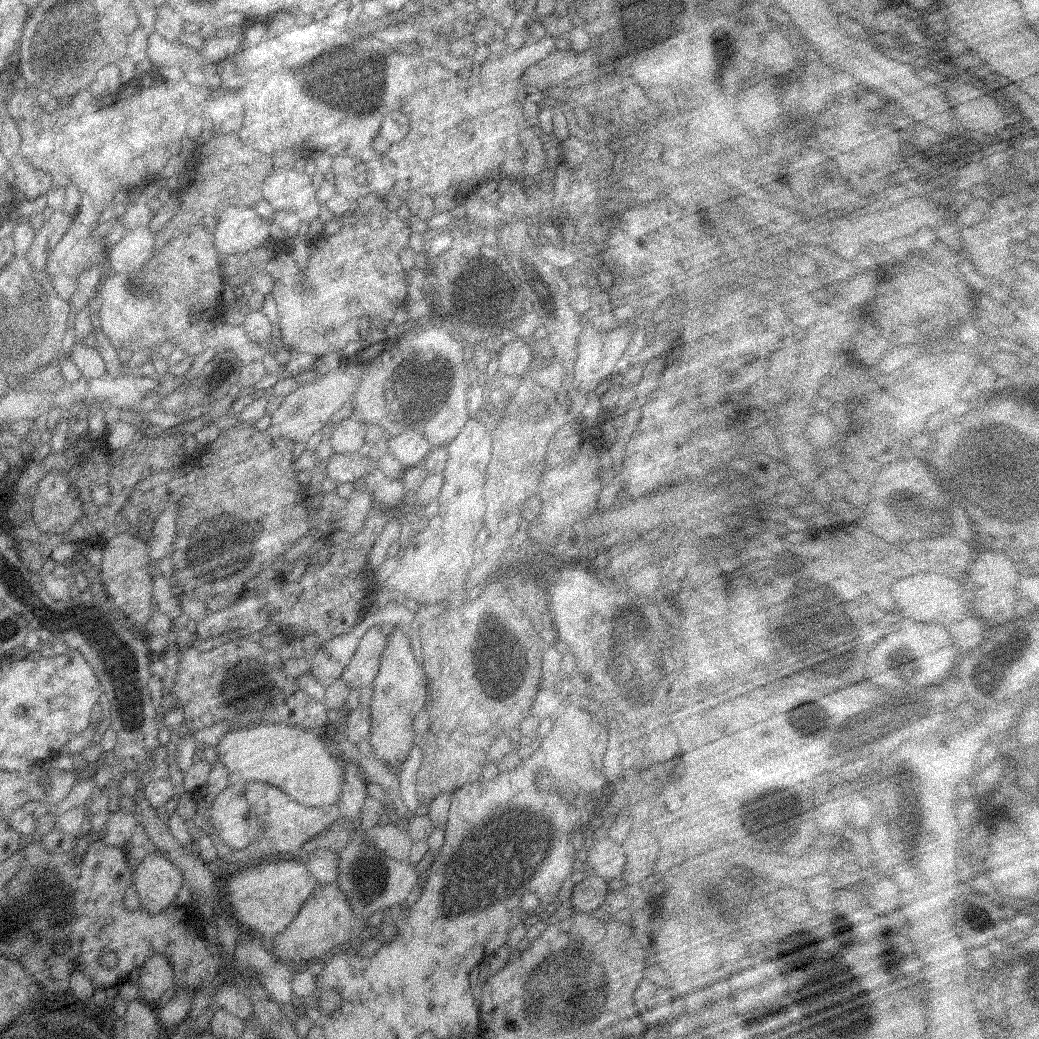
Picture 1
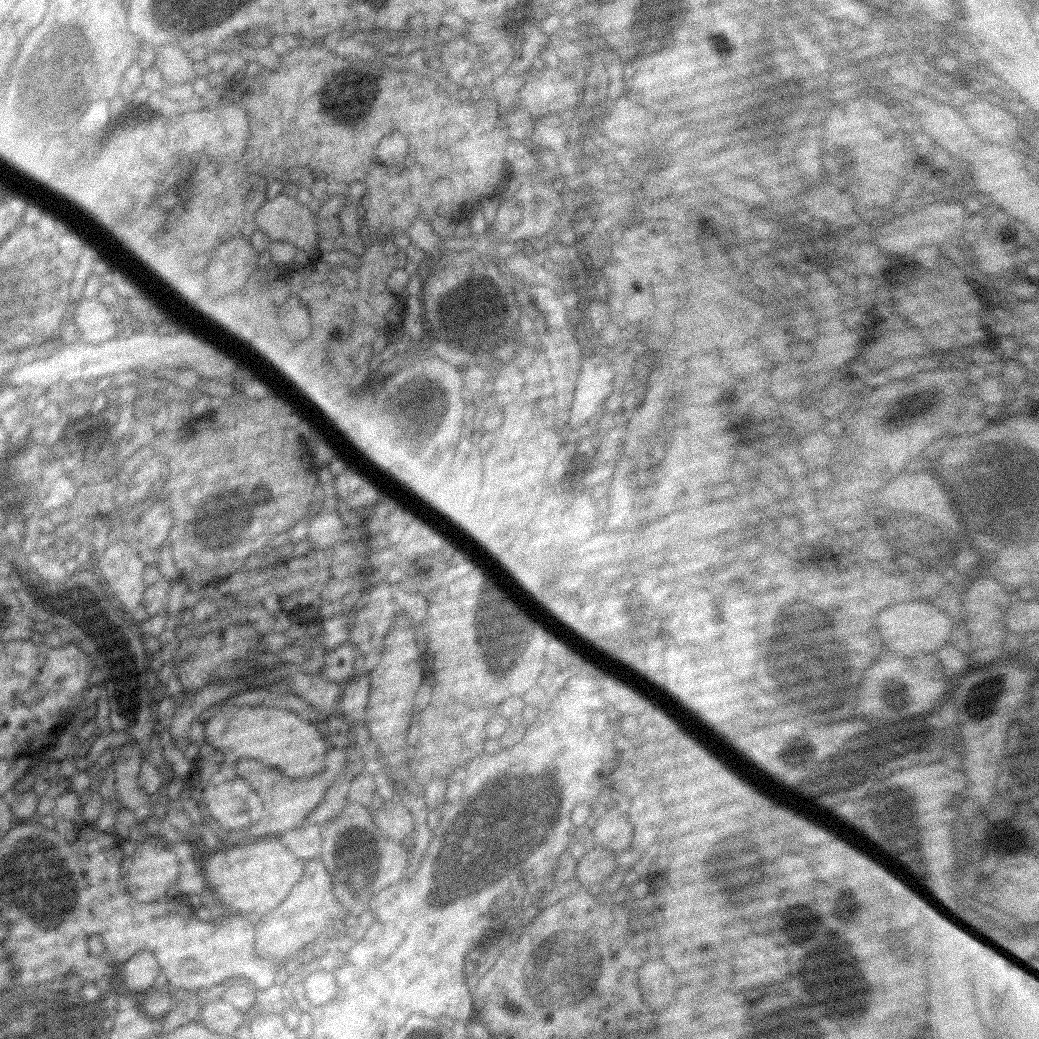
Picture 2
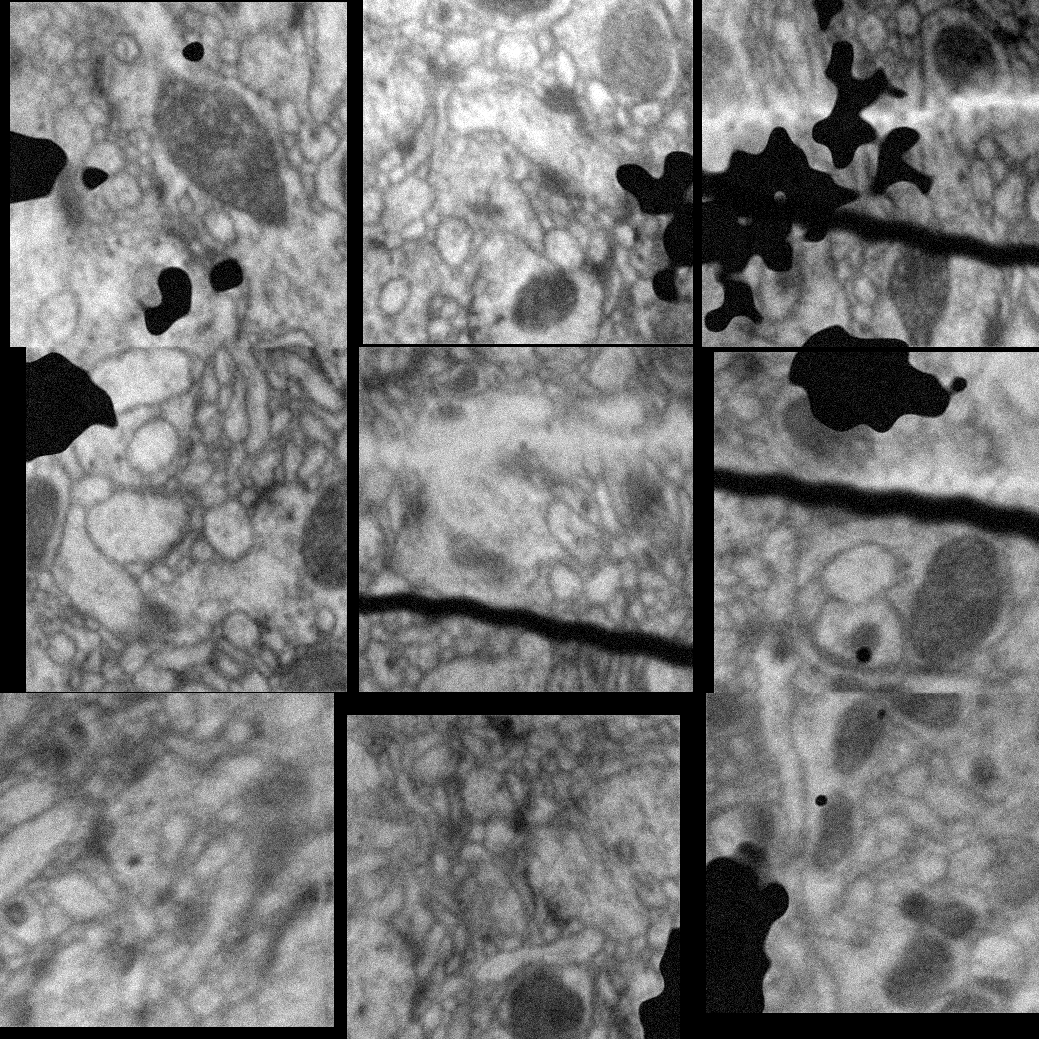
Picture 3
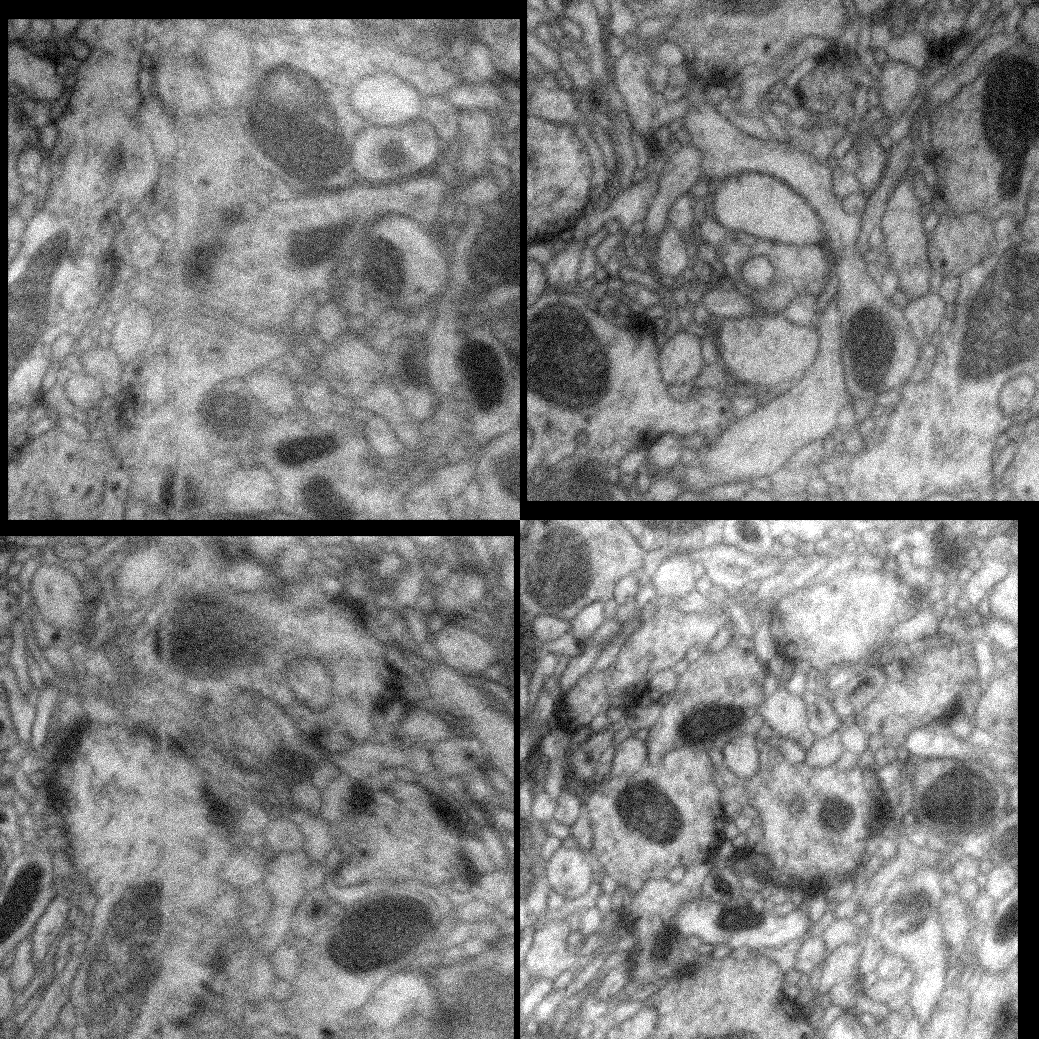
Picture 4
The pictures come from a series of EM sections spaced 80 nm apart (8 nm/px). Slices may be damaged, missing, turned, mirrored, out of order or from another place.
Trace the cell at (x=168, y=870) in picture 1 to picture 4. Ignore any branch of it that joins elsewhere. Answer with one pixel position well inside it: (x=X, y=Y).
(x=680, y=359)

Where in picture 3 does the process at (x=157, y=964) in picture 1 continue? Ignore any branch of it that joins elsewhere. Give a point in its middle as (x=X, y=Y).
(x=242, y=631)

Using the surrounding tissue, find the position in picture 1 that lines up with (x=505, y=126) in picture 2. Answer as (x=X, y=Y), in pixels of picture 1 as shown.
(x=503, y=106)

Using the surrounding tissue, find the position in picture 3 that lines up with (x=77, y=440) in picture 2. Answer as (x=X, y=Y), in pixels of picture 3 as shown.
(x=641, y=484)

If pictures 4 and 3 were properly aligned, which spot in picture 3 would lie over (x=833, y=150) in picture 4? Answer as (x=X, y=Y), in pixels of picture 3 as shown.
(x=412, y=667)

